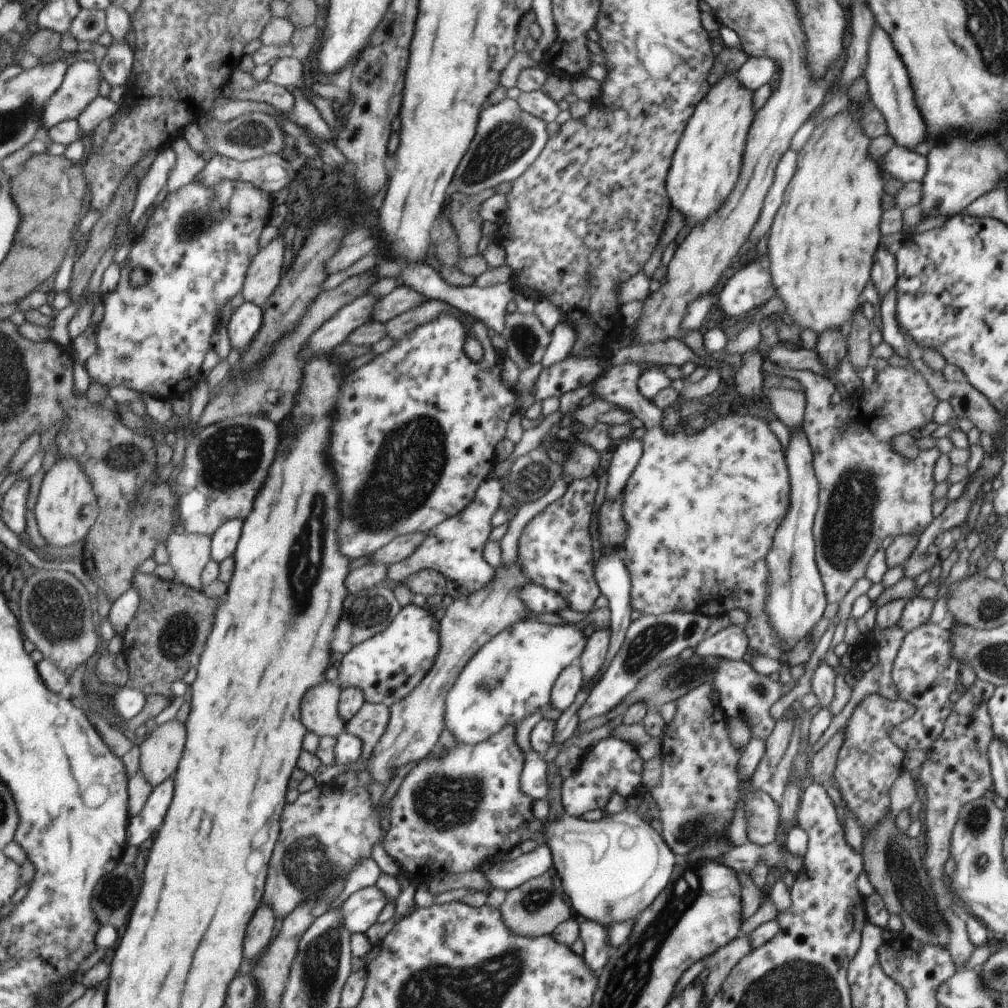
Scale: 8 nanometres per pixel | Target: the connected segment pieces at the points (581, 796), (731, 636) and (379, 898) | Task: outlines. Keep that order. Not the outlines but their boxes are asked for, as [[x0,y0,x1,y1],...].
[[561,737,642,817],[694,624,749,661],[344,885,387,933]]

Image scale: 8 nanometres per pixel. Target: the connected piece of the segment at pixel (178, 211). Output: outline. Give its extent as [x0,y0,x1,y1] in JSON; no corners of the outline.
[85,179,273,402]

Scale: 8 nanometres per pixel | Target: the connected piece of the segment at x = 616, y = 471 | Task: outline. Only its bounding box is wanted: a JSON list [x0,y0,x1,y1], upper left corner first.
[605,439,643,502]

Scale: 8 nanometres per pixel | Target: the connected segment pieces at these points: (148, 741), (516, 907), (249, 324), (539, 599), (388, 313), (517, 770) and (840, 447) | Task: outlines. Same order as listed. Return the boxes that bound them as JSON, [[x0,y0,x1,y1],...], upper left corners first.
[[140,717,188,787],[499,874,570,937],[228,301,264,353],[521,582,569,615],[374,286,430,322],[384,722,534,884],[761,361,940,603]]

